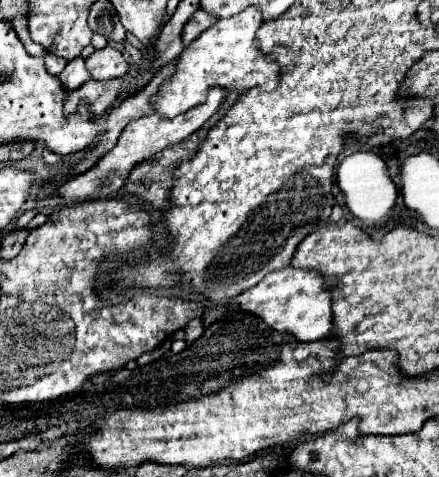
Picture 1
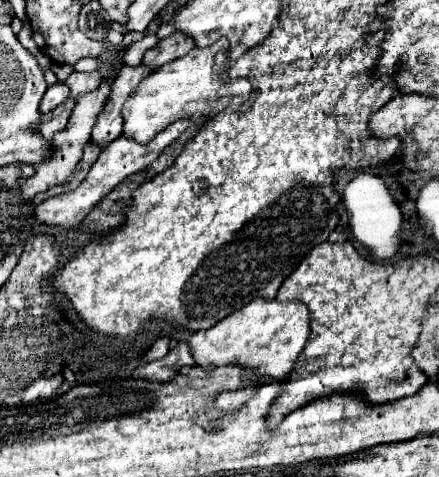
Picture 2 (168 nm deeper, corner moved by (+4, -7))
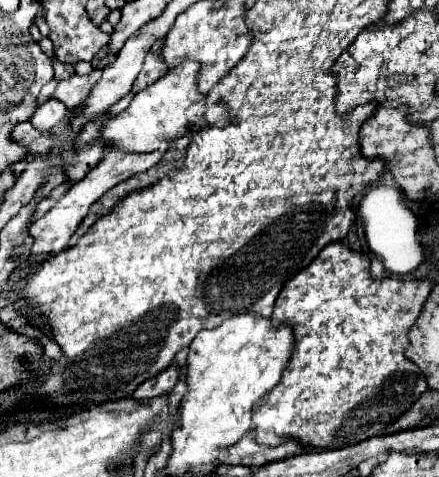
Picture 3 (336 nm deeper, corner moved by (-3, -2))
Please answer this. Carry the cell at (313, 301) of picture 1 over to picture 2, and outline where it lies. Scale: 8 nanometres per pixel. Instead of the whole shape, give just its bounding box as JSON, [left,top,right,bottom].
[189,300,309,432]

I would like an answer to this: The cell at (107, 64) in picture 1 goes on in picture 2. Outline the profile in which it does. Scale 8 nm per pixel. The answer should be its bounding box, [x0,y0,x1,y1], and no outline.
[63,72,103,100]

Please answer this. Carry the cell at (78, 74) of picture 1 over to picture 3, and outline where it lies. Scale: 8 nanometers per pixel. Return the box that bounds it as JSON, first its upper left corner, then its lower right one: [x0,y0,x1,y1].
[30,99,66,131]

